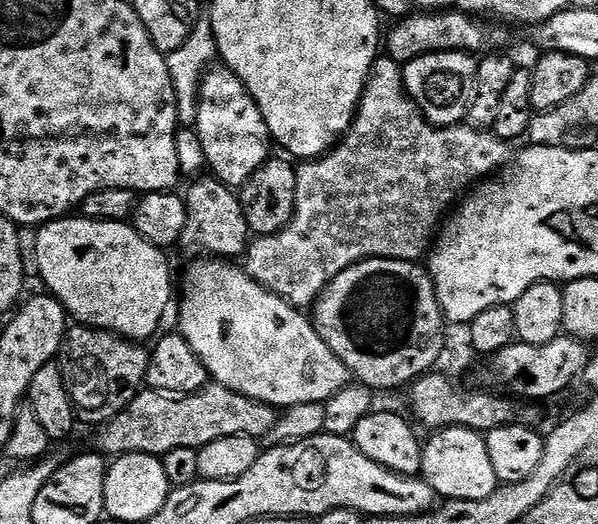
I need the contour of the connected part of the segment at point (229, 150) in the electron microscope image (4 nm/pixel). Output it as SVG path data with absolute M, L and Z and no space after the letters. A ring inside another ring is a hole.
M224 65L214 66L201 79L195 130L199 141L203 141L206 168L212 178L228 187L244 187L245 182L271 157L271 136L267 121L263 121L259 113L259 105L255 105L239 76Z

